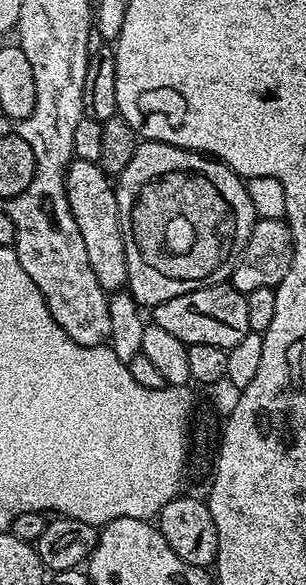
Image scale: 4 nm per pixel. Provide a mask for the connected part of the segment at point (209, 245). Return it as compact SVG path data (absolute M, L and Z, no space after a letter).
M143 140L129 166L117 177L114 190L128 270L126 287L144 309L154 310L161 302L177 298L177 294L189 294L210 284L230 281L257 219L244 177L204 153Z

